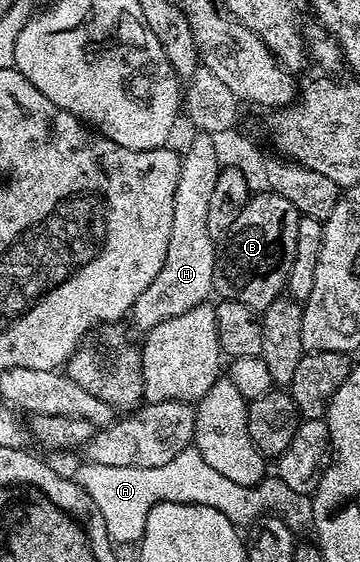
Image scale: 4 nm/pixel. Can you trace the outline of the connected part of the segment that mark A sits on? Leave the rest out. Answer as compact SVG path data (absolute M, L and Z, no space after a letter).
M188 448L179 452L173 460L159 467L115 467L88 460L75 473L75 480L95 500L95 508L107 524L107 532L114 543L140 543L147 512L156 502L182 502L183 504L203 504L215 508L227 516L238 528L248 528L266 514L276 514L284 518L285 523L295 532L309 530L313 525L313 500L310 495L298 495L290 485L278 476L266 476L253 486L235 484L215 472L198 450Z

